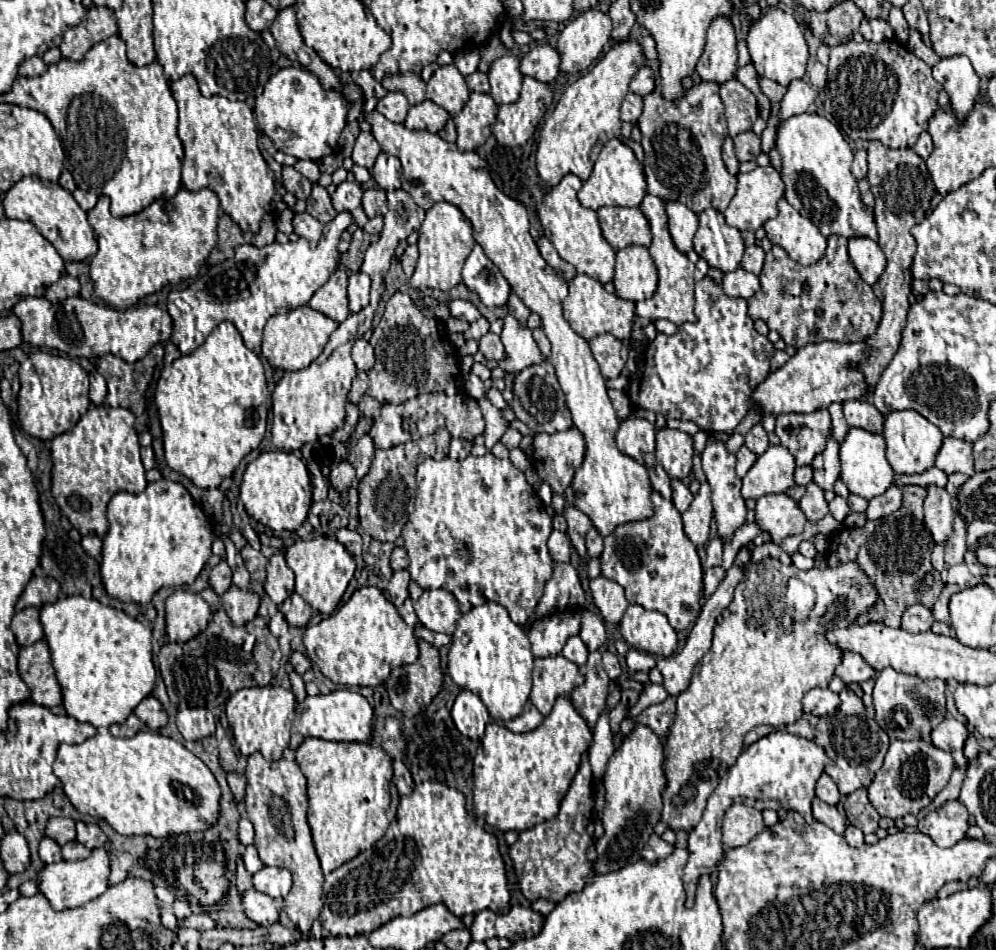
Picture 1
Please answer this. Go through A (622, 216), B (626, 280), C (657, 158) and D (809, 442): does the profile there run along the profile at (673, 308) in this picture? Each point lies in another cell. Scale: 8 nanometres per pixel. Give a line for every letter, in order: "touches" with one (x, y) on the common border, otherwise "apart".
A: touches (649, 225)
B: touches (657, 276)
C: touches (656, 195)
D: apart

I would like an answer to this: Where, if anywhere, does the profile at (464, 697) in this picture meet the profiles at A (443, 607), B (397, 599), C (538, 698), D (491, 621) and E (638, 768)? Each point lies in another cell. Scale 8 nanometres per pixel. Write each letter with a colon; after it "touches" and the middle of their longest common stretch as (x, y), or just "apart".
A: apart
B: apart
C: apart
D: touches (481, 701)
E: apart

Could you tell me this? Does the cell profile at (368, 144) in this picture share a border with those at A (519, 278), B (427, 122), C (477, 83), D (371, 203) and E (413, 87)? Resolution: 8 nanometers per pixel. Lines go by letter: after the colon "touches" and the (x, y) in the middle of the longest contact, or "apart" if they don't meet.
A: touches (375, 140)
B: apart
C: apart
D: apart
E: apart

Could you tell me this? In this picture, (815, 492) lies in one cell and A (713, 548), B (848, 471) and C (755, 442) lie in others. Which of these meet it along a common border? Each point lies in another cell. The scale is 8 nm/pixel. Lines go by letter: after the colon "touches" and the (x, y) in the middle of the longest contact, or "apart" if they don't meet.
A: apart
B: apart
C: apart

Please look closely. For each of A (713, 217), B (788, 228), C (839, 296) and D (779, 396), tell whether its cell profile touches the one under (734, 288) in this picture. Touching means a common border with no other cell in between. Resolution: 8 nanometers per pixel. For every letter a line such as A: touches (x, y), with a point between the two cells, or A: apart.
A: touches (732, 269)
B: apart
C: touches (758, 289)
D: apart

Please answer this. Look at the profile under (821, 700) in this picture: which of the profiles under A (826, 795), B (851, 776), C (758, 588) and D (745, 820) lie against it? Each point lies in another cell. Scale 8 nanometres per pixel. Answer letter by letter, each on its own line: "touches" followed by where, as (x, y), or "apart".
A: apart
B: touches (836, 709)
C: touches (807, 692)
D: apart

